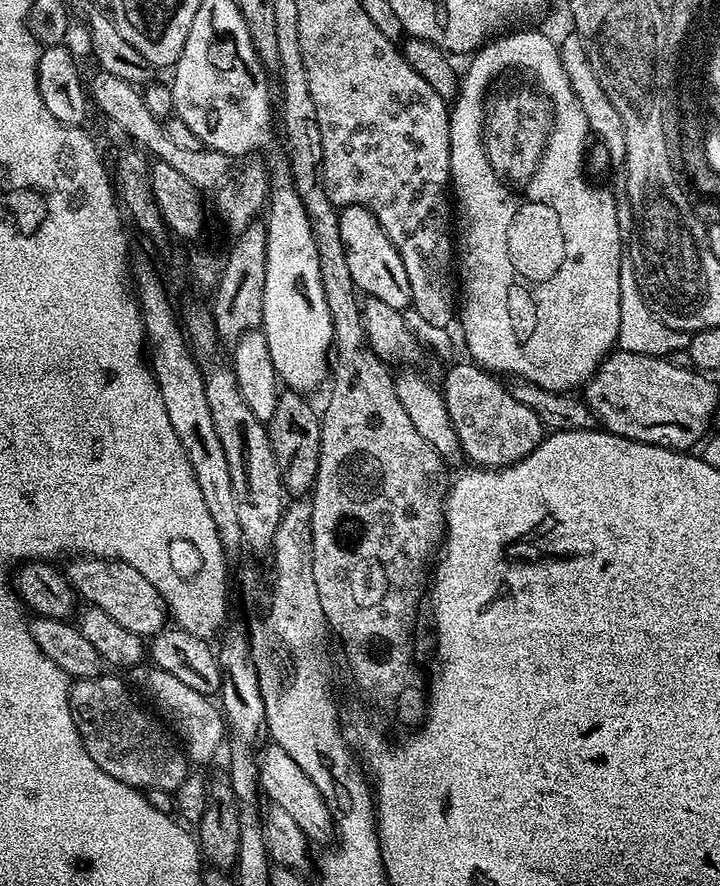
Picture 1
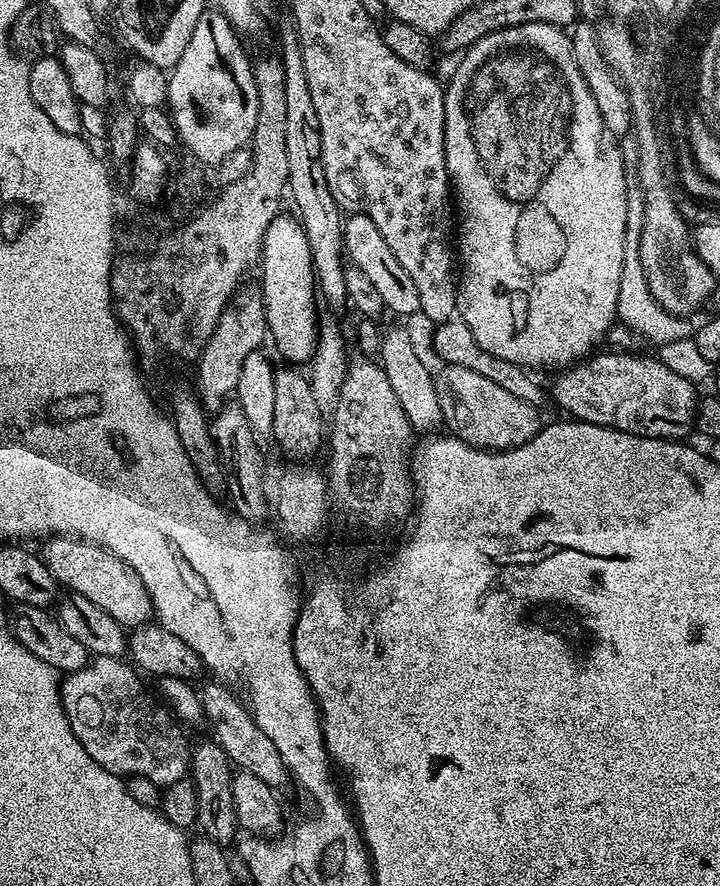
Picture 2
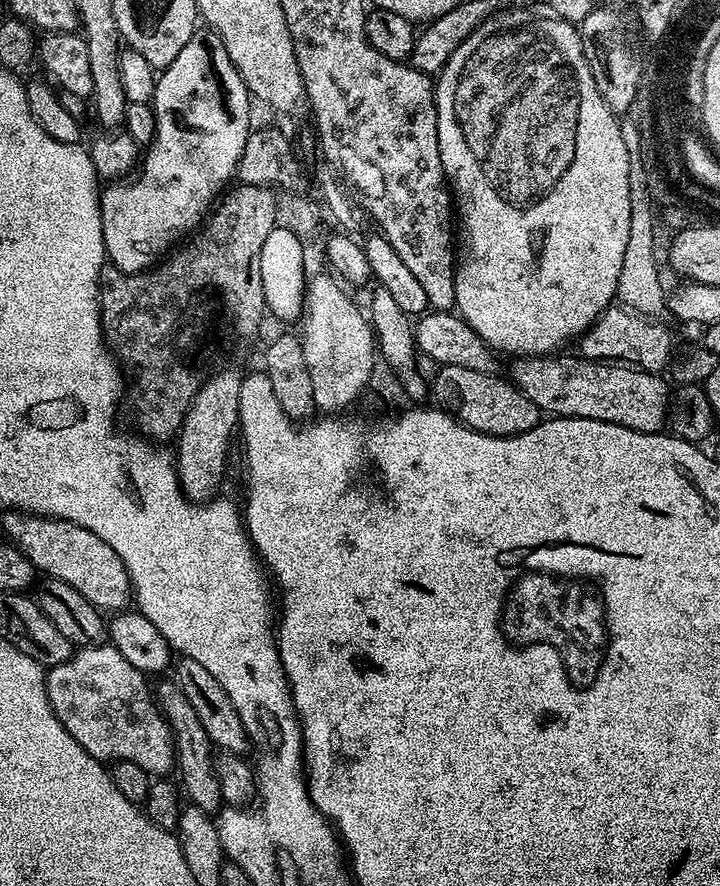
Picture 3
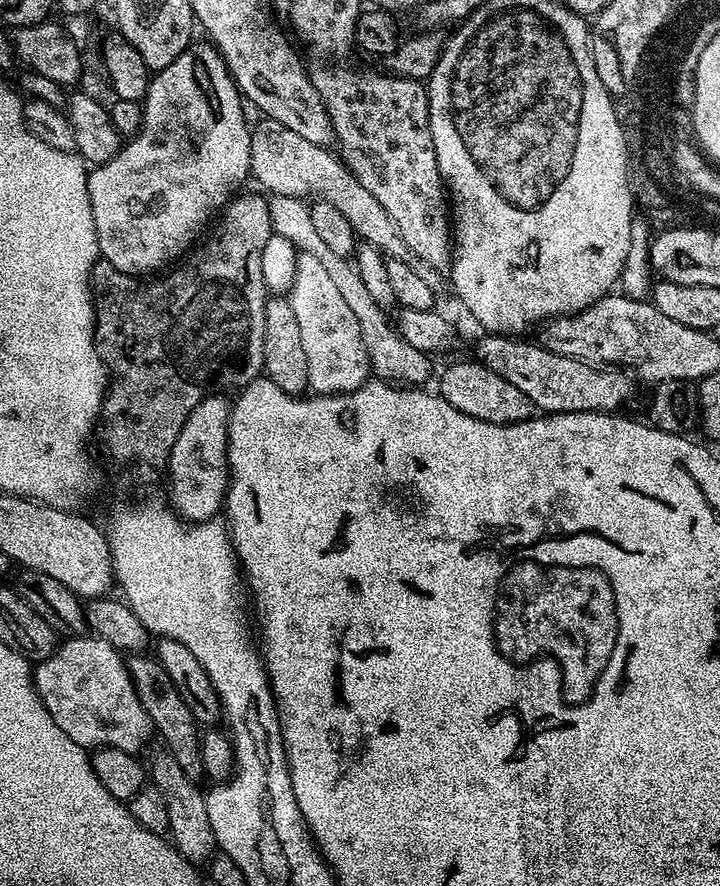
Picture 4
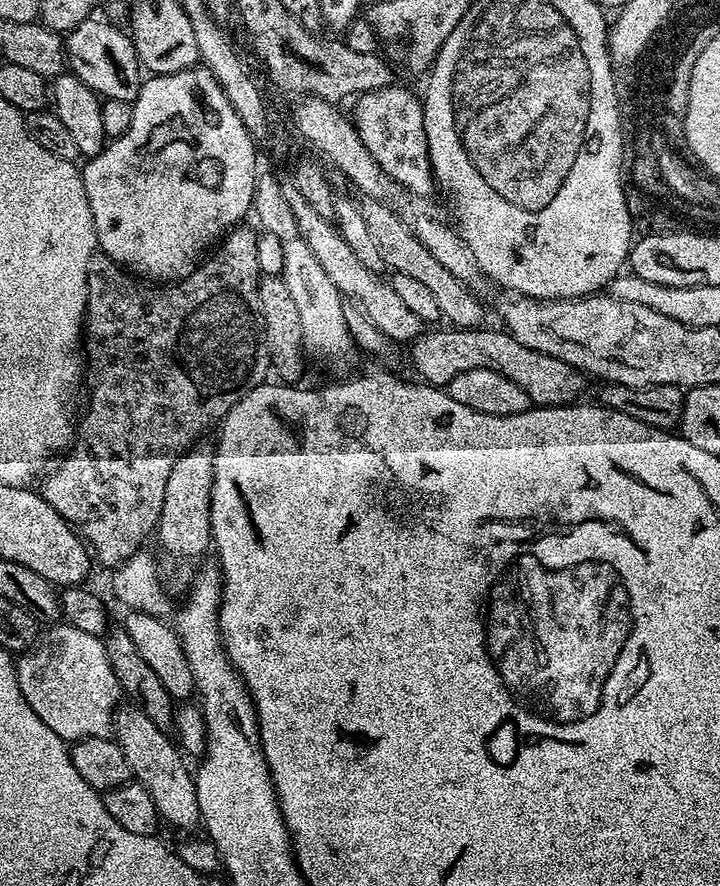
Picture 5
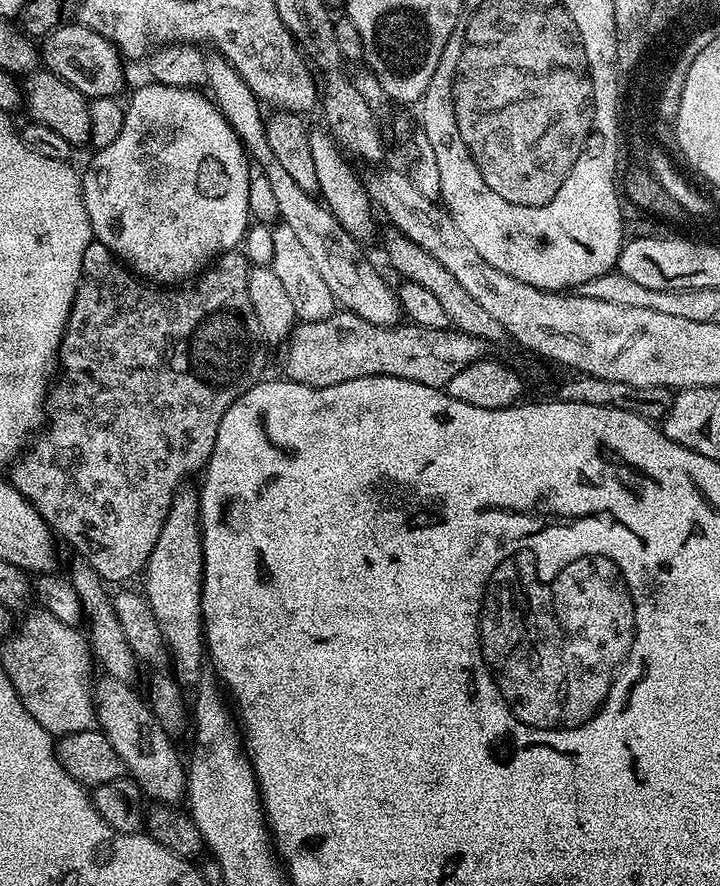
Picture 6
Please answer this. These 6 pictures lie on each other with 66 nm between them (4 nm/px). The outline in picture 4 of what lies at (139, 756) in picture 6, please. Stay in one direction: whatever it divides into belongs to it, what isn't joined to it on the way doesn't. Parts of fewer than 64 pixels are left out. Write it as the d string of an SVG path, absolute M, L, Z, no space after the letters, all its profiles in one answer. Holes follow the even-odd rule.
M160 750L153 758L152 768L150 764L150 780L162 794L162 798L166 798L166 814L170 817L168 836L180 851L180 857L189 860L193 866L207 865L218 849L214 826L210 826L210 814L206 814L205 793L196 789L193 777L187 776L182 766L178 766L178 762L174 762L174 758L164 750Z

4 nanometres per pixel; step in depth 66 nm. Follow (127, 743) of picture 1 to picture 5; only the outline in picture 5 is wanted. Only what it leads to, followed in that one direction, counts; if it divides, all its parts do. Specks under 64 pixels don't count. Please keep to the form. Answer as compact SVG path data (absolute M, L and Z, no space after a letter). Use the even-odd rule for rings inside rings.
M56 622L49 628L52 629L45 640L43 637L15 661L16 681L22 698L26 698L30 710L65 742L91 736L111 737L122 693L104 649L104 640L86 634L86 630L78 630L73 624Z

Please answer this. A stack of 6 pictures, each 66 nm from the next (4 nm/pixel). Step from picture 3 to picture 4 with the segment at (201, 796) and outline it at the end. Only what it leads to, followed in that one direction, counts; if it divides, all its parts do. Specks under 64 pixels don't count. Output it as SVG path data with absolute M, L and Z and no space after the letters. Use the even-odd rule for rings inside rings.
M132 654L127 657L128 672L132 675L134 690L142 702L142 706L150 714L155 735L164 739L163 747L168 755L182 766L182 770L193 778L204 771L200 757L200 737L196 719L192 716L190 706L182 702L182 694L174 690L174 682L170 682L170 674L162 670L160 661L148 654Z

